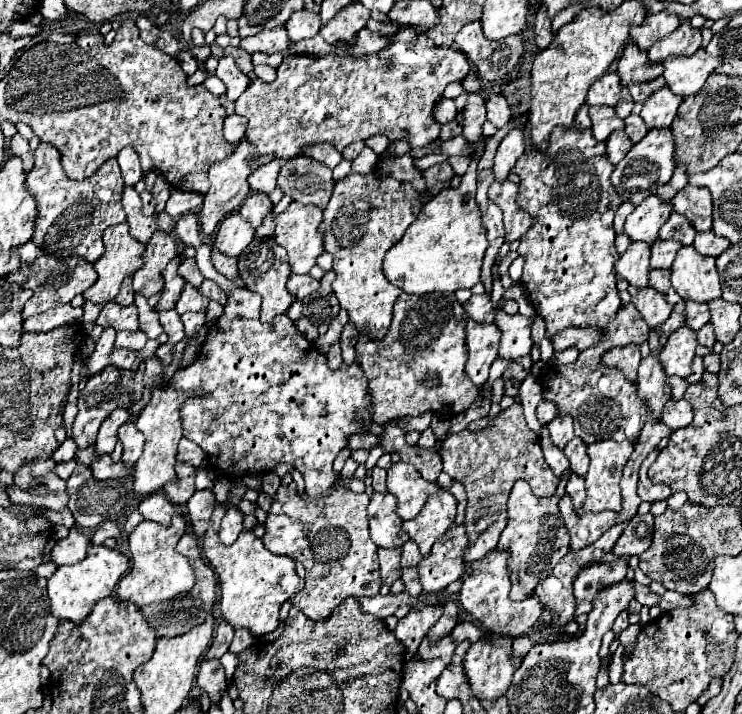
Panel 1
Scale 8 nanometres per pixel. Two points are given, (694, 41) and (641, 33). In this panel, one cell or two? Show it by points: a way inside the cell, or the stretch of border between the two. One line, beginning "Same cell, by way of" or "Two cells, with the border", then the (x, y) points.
Two cells, with the border (647, 51), (658, 40), (677, 30), (681, 21)

